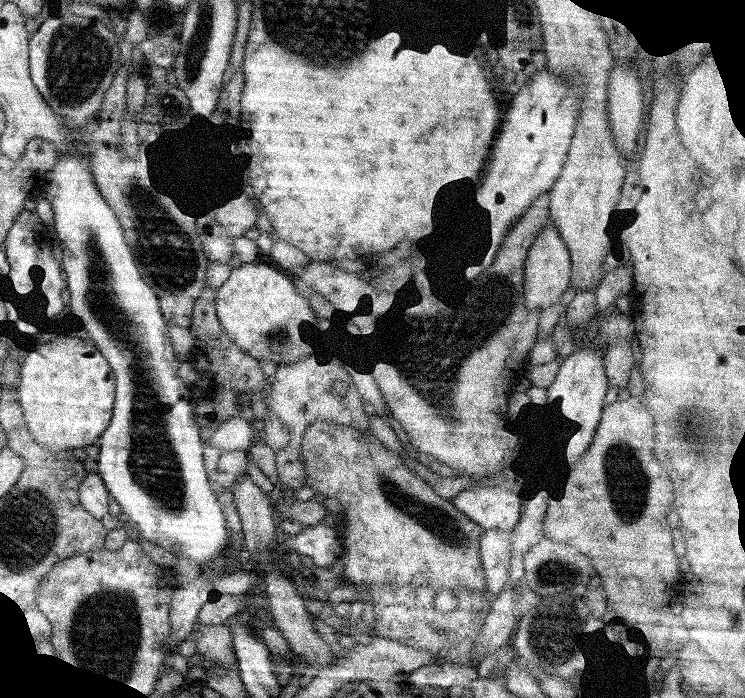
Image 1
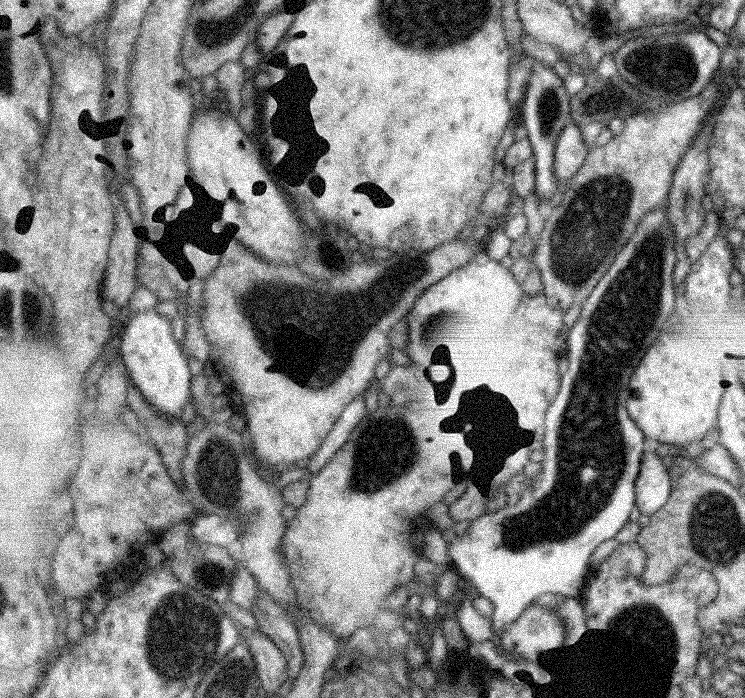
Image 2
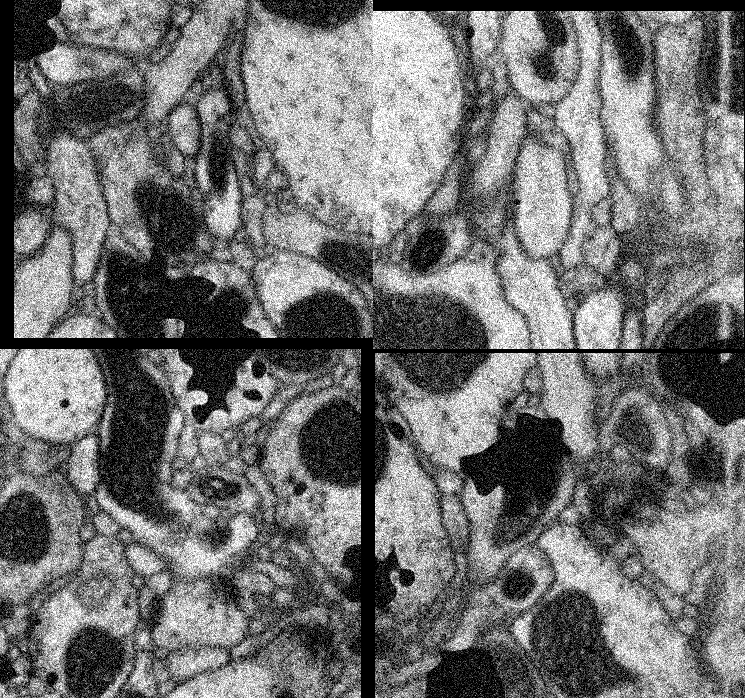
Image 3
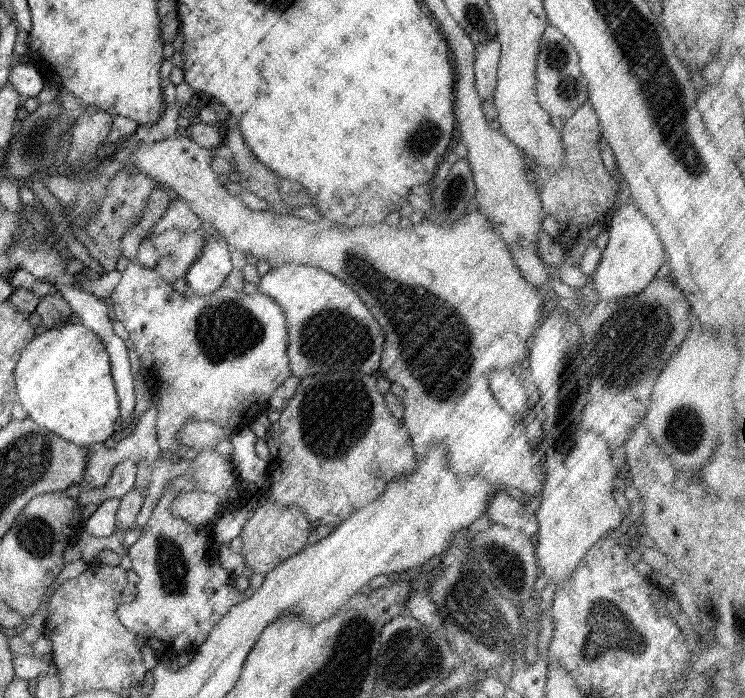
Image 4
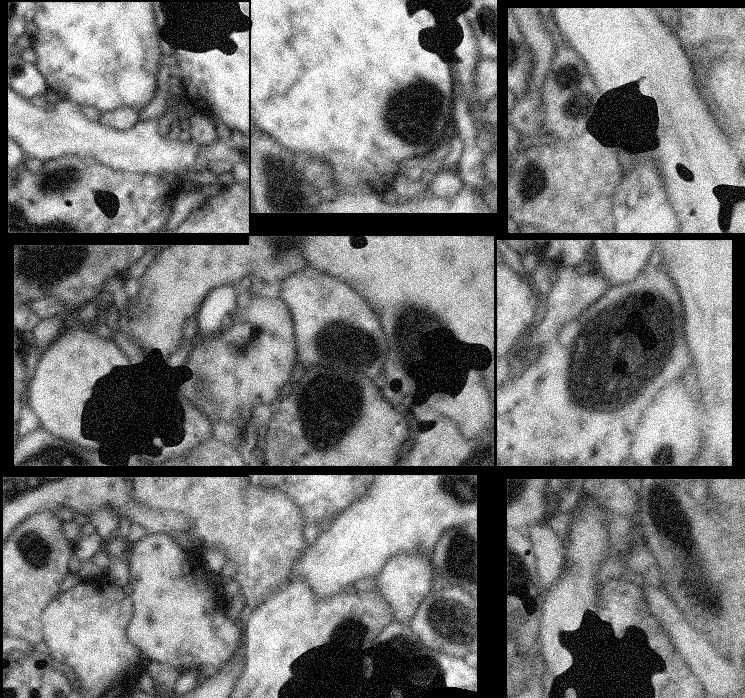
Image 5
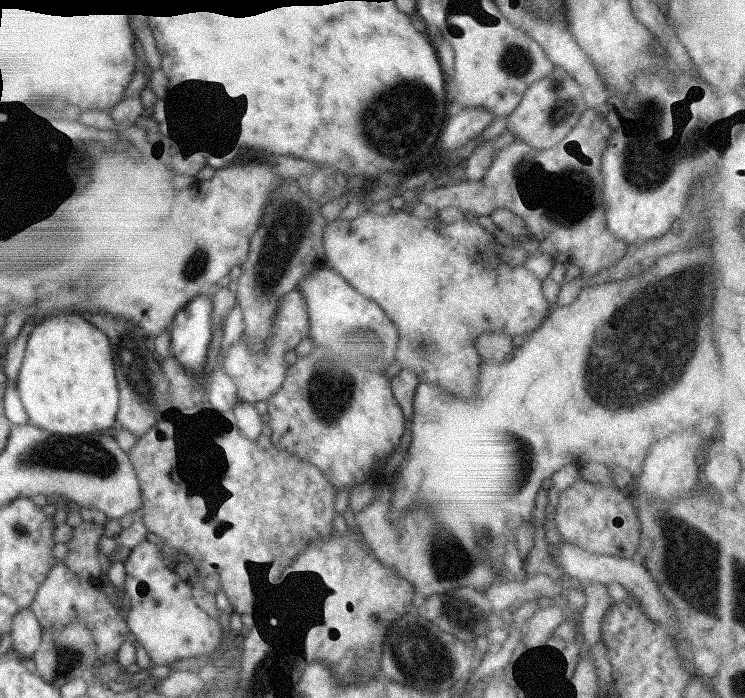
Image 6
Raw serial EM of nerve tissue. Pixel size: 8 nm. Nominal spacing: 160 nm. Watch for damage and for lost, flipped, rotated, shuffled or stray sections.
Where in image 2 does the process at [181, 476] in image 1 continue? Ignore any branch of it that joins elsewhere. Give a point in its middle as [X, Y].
[593, 451]

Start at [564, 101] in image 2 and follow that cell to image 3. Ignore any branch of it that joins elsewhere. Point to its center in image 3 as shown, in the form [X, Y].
[216, 179]

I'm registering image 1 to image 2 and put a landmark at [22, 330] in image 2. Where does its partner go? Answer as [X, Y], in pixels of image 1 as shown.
[722, 330]

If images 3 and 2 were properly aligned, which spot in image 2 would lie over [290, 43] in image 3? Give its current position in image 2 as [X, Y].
[468, 55]

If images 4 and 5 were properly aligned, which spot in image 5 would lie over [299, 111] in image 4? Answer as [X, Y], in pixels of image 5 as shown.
[301, 91]

